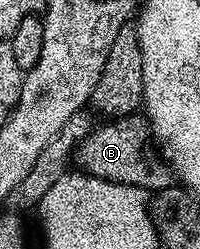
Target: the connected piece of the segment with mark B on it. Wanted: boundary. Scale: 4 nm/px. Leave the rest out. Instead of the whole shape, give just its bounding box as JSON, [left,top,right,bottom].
[75,113,175,193]

